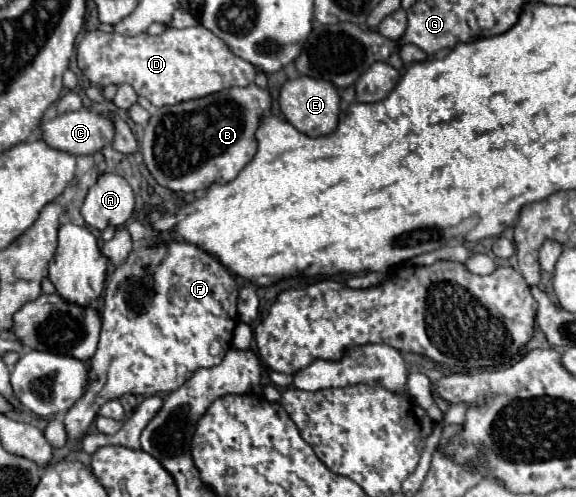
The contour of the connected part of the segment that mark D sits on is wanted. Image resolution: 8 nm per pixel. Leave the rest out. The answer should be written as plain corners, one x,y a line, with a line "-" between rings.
203,25
187,29
167,27
161,35
139,33
135,37
89,31
77,45
77,65
93,85
129,83
137,95
147,97
155,107
177,105
231,87
245,87
257,73
253,67
251,77
251,63
233,55
229,47

